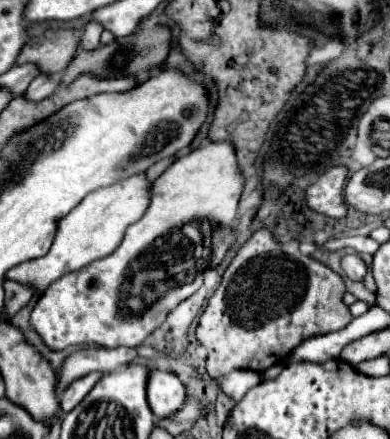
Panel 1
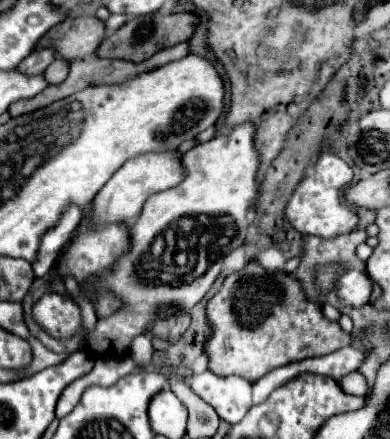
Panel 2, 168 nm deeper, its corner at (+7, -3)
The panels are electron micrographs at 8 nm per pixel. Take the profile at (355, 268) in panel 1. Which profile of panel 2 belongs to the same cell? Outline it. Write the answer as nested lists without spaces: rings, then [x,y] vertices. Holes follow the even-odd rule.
[[[346,270],[338,278],[336,288],[338,288],[336,296],[338,296],[340,304],[350,306],[350,308],[360,308],[360,306],[368,304],[370,294],[372,294],[372,282],[360,270]]]

